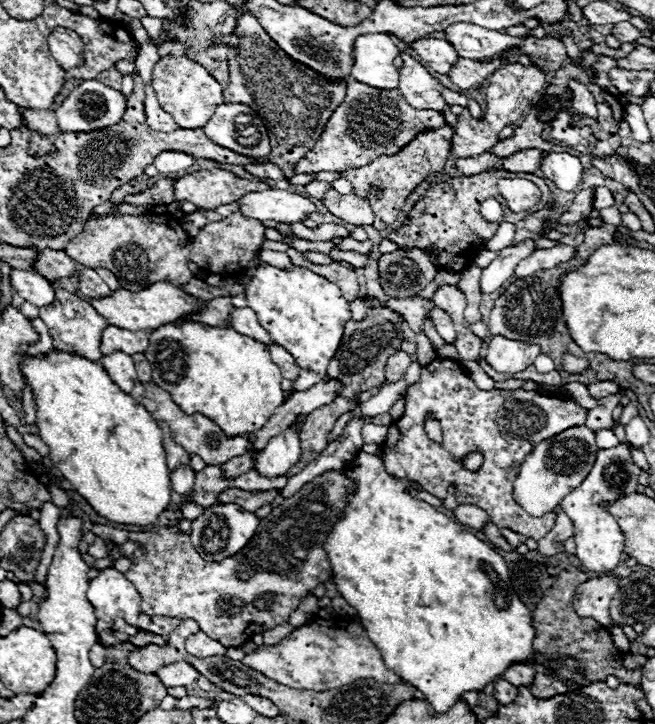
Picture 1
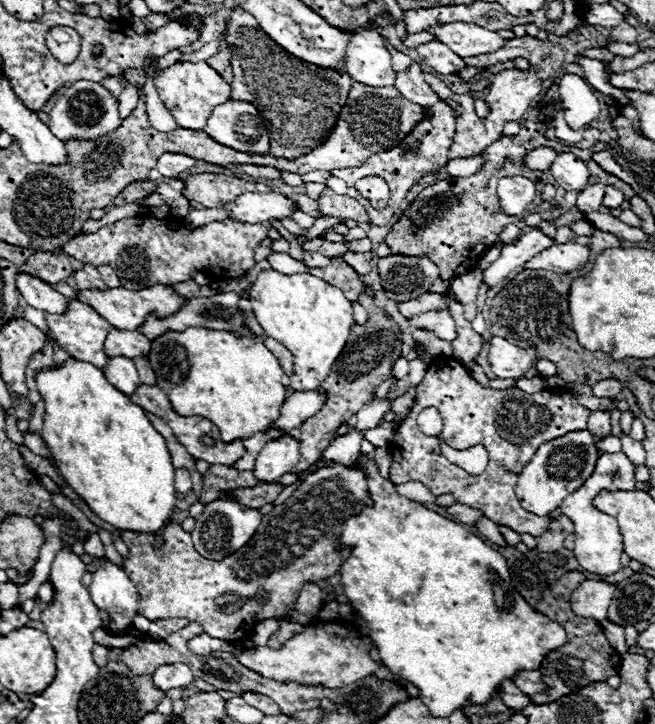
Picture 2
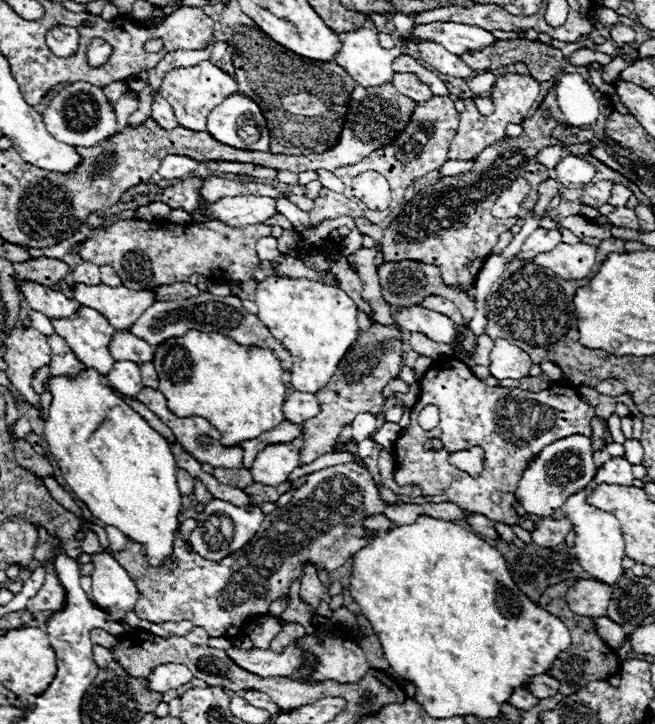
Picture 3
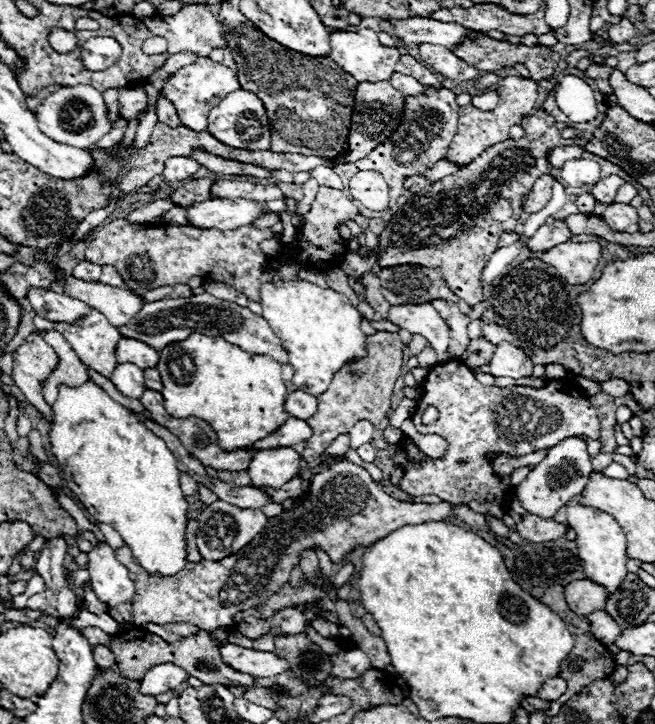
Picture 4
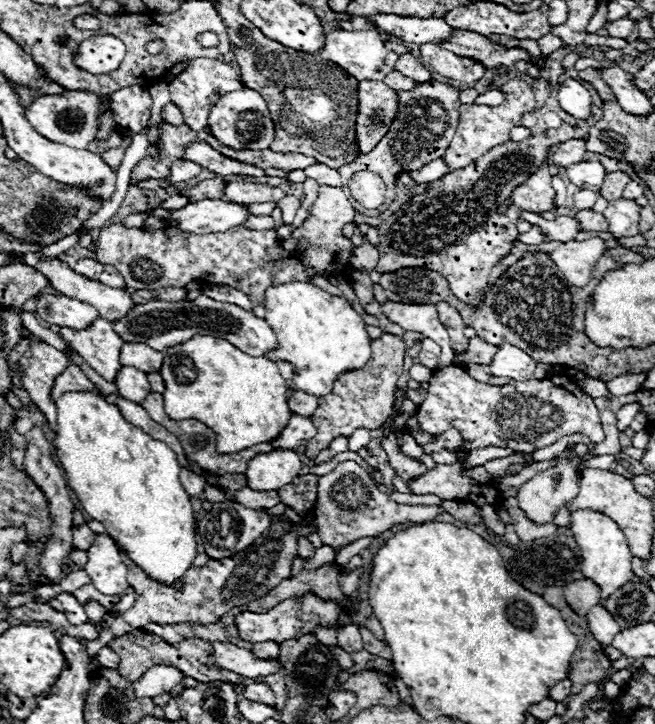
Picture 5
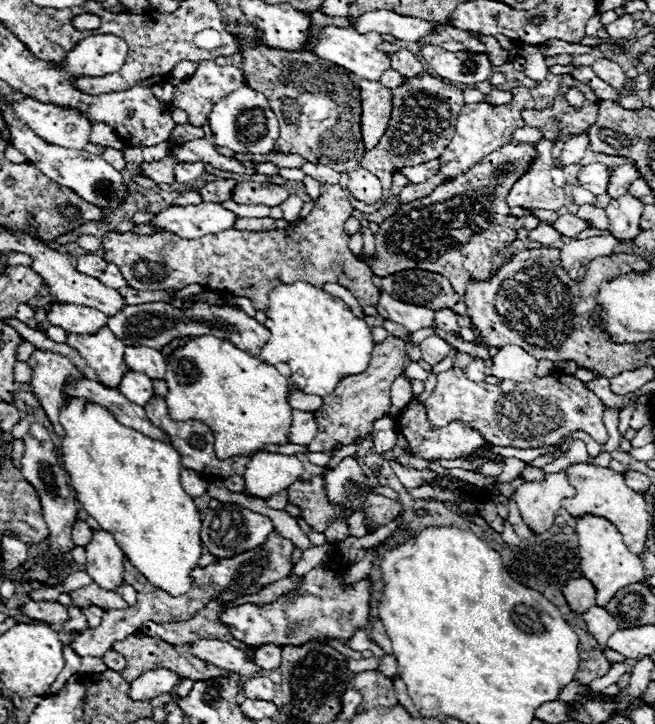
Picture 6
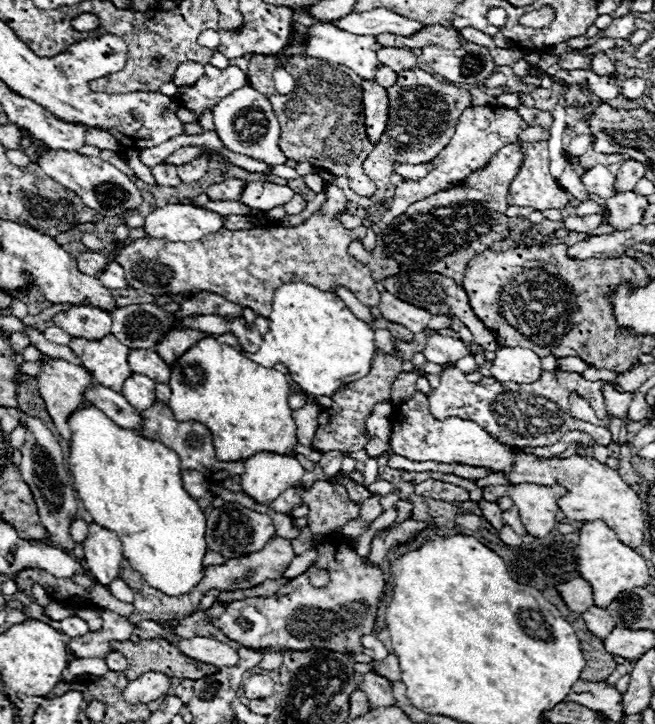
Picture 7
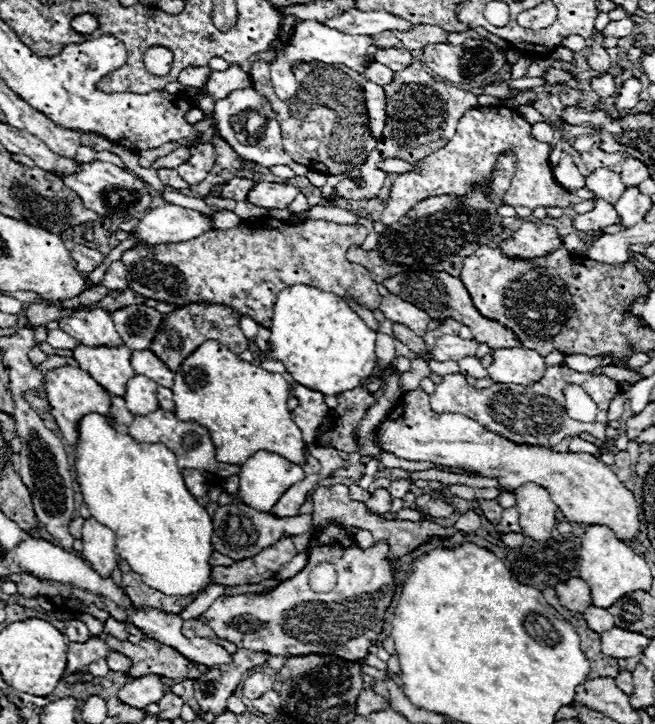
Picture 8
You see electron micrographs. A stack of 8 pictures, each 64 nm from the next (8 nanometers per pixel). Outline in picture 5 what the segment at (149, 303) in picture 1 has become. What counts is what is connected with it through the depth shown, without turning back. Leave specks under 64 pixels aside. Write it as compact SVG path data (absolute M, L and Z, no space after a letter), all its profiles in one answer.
M58 258L40 262L36 264L36 268L50 280L50 286L58 290L58 294L92 304L100 312L100 316L110 322L124 318L136 306L126 290L104 286L98 280L88 280L70 270L68 264Z

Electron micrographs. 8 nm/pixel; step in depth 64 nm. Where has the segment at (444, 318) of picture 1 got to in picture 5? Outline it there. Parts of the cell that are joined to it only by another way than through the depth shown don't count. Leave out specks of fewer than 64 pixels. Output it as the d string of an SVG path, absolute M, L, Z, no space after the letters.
M388 300L382 306L382 312L390 322L402 326L404 330L420 332L424 338L436 340L436 344L440 344L442 350L437 368L454 364L456 356L450 348L450 337L444 324L438 320L434 304L402 304Z

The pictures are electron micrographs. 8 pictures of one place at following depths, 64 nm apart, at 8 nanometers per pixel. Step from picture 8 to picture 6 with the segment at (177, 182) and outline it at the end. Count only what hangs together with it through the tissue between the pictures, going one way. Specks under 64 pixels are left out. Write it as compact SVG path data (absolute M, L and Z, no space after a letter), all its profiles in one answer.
M170 152L168 156L164 156L162 160L158 162L142 162L140 166L140 172L142 176L146 178L152 178L156 184L172 184L174 182L174 154Z

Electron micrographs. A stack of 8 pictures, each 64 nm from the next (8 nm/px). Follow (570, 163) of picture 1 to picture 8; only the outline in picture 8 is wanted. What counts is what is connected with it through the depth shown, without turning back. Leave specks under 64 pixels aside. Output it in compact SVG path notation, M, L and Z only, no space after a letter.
M596 168L590 176L586 176L586 188L610 204L614 204L626 190L620 176L608 168Z

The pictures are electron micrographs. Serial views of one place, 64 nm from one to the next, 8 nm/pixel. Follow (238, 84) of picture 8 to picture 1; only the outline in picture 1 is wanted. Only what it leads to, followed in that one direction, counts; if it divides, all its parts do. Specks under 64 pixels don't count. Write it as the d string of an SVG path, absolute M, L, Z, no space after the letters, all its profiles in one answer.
M164 56L156 62L152 70L152 88L160 106L174 116L180 128L202 128L210 118L216 106L224 102L222 86L196 62L184 56Z

